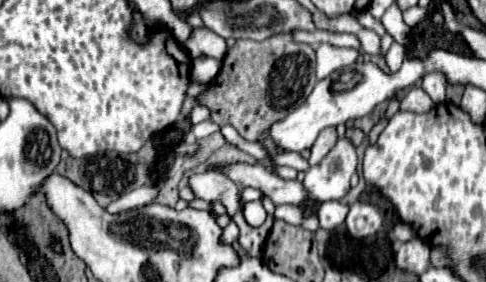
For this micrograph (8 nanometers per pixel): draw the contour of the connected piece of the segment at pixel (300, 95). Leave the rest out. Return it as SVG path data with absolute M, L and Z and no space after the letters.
M278 34L262 42L236 40L226 52L218 76L206 84L196 100L210 110L212 122L220 126L232 124L248 142L258 142L270 154L282 154L280 148L268 140L268 128L308 98L316 84L314 72L314 48L294 42L290 34Z

